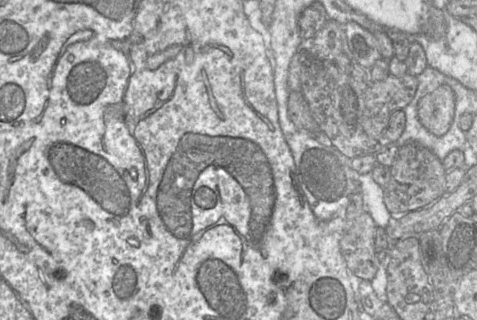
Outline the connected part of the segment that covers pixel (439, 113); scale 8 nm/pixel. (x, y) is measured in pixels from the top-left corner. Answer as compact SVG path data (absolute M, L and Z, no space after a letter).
M447 85L437 87L419 100L418 117L421 124L436 136L444 135L455 114L455 95Z

